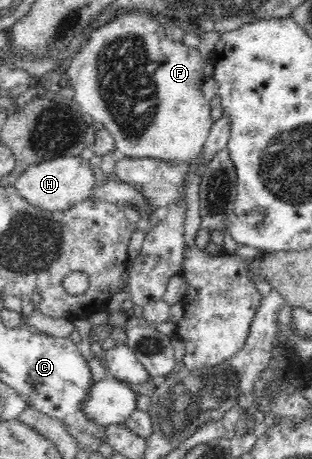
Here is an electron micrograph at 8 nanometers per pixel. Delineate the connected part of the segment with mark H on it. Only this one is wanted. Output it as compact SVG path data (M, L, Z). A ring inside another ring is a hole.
M62 156L54 160L42 161L29 166L16 180L17 191L34 207L46 211L62 211L91 199L96 176L90 161L78 156Z

